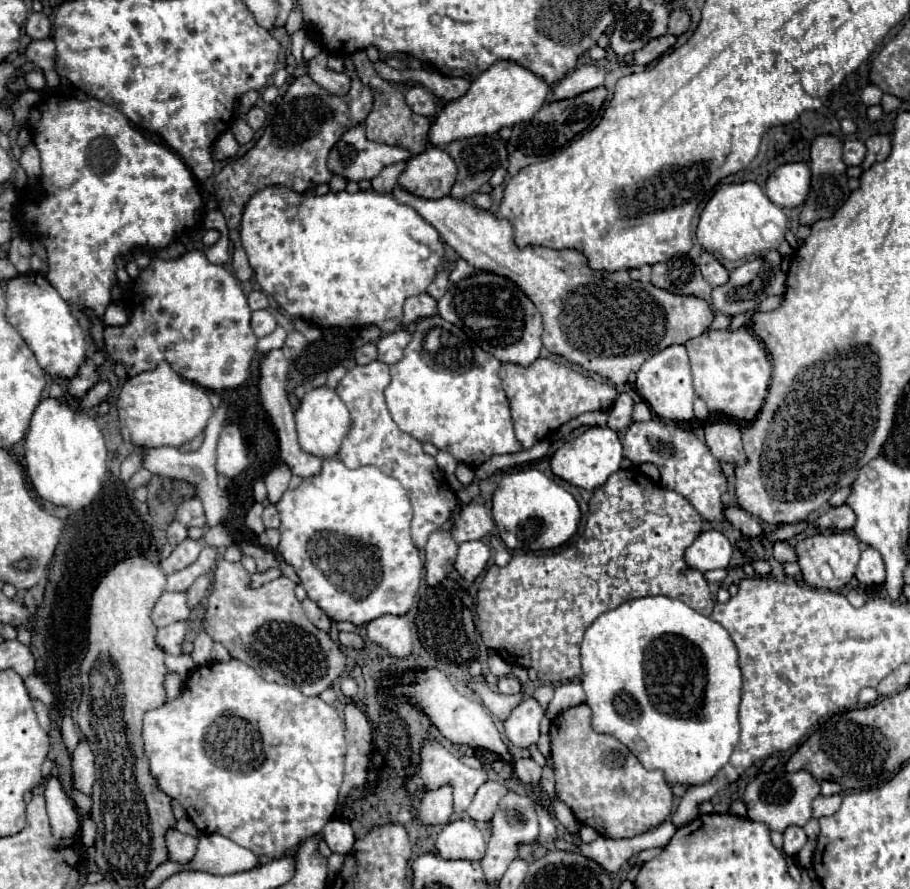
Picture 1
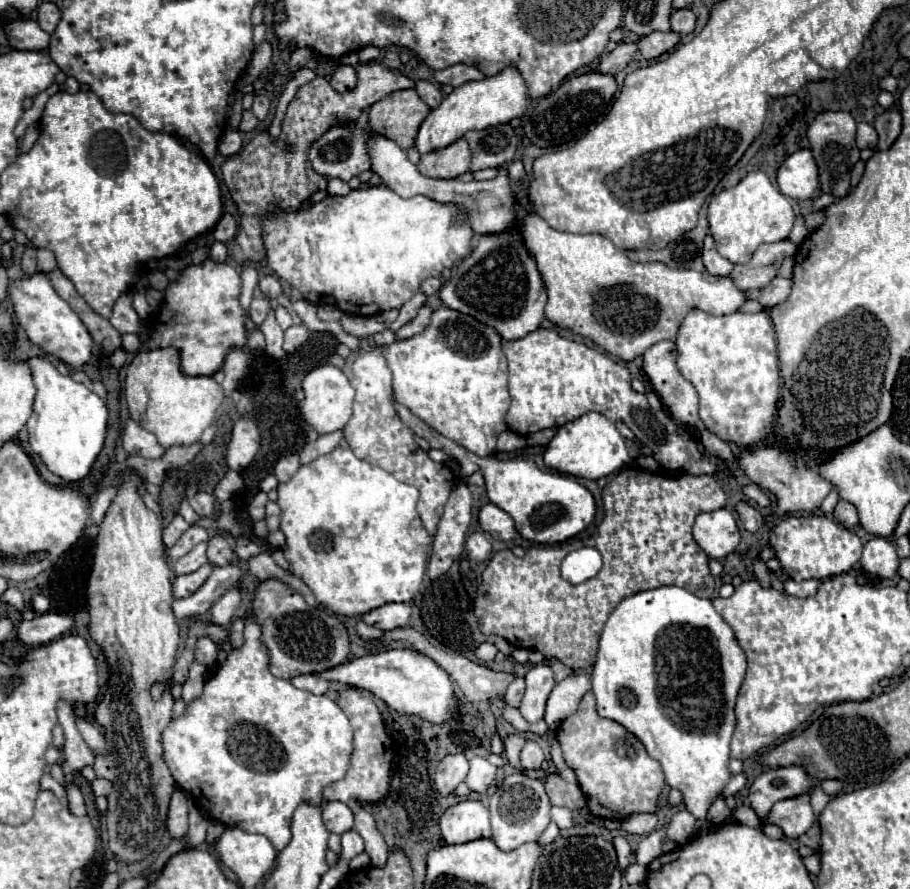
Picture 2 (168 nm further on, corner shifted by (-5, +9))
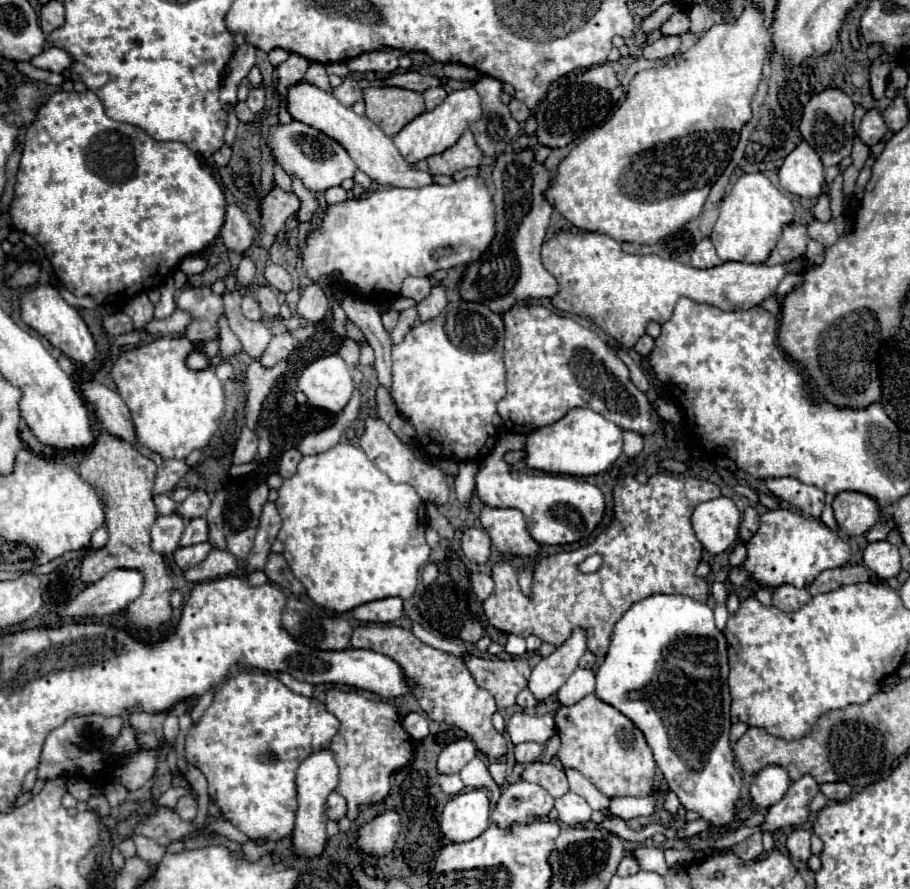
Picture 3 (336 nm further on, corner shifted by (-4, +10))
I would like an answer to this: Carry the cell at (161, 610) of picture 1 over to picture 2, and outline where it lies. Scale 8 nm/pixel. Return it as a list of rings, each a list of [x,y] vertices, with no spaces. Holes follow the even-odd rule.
[[[204,564],[200,570],[196,570],[196,572],[192,572],[192,574],[178,576],[176,582],[174,582],[174,586],[172,586],[174,598],[180,600],[180,598],[188,598],[190,594],[194,594],[194,592],[206,582],[206,578],[210,576],[212,570],[214,570],[212,564]]]

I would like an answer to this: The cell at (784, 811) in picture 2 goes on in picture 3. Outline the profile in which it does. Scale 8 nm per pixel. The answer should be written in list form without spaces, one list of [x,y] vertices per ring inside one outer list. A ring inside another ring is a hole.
[[[805,775],[803,779],[795,781],[785,793],[783,799],[769,807],[761,831],[775,831],[777,827],[785,825],[799,825],[807,819],[807,803],[817,795],[819,785],[813,777]]]

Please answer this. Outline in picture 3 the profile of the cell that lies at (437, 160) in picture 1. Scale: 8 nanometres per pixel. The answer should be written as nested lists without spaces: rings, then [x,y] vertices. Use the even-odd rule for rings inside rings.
[[[469,129],[461,135],[461,139],[453,147],[427,159],[431,175],[453,175],[465,167],[479,167],[481,161],[483,153],[475,145],[475,137]]]

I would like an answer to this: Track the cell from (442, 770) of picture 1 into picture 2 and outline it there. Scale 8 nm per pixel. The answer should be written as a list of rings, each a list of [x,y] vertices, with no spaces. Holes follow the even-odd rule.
[[[476,756],[470,760],[470,772],[466,776],[466,784],[470,786],[470,790],[474,792],[486,792],[494,780],[496,768],[482,756]]]

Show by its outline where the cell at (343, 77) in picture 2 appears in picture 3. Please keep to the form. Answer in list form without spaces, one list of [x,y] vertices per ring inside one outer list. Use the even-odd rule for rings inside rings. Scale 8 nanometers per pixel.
[[[345,77],[343,83],[333,91],[333,95],[347,107],[353,107],[357,99],[361,99],[361,89],[359,83],[353,77]]]

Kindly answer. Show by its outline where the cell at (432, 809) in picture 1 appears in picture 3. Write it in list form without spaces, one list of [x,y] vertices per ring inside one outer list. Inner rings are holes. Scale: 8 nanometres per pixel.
[[[457,739],[441,751],[437,769],[439,773],[459,773],[475,755],[477,753],[471,739]]]

